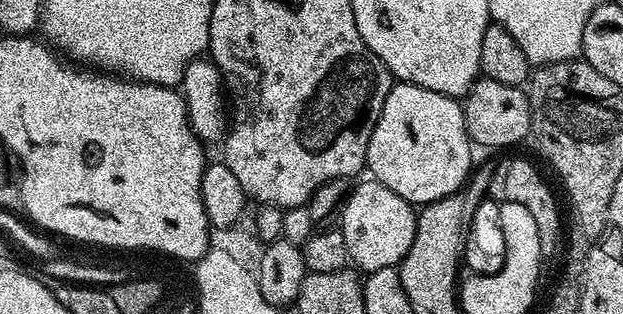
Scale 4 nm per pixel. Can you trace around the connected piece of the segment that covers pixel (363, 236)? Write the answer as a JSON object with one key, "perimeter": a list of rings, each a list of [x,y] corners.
{"perimeter":[[[366,181],[352,189],[343,209],[341,229],[345,236],[345,248],[349,248],[349,259],[363,272],[398,267],[409,252],[409,244],[413,244],[416,211],[412,203],[397,196],[397,192],[377,181]]]}

